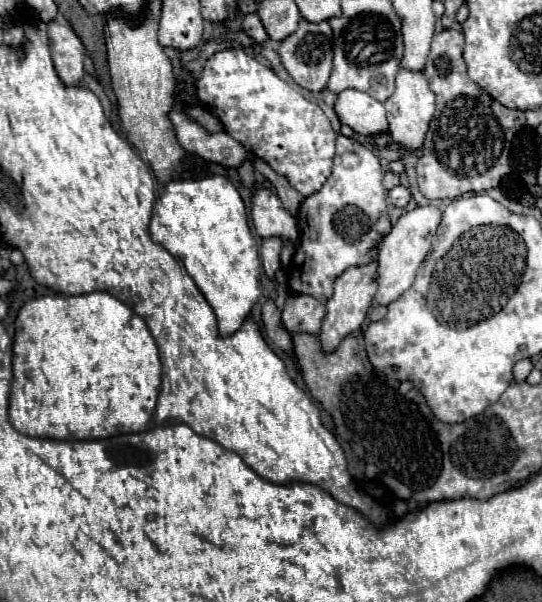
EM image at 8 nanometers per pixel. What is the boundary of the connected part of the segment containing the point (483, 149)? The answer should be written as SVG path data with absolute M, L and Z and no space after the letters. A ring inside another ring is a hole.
M445 29L435 33L431 53L425 65L425 77L429 81L431 91L437 97L437 109L433 121L429 125L429 133L423 143L423 155L417 161L417 183L419 191L427 199L455 199L463 193L481 193L493 189L501 183L505 175L509 175L509 153L511 141L515 133L525 125L525 113L519 109L507 109L499 103L499 113L493 109L493 97L487 95L475 81L469 79L463 61L463 33L459 29Z

